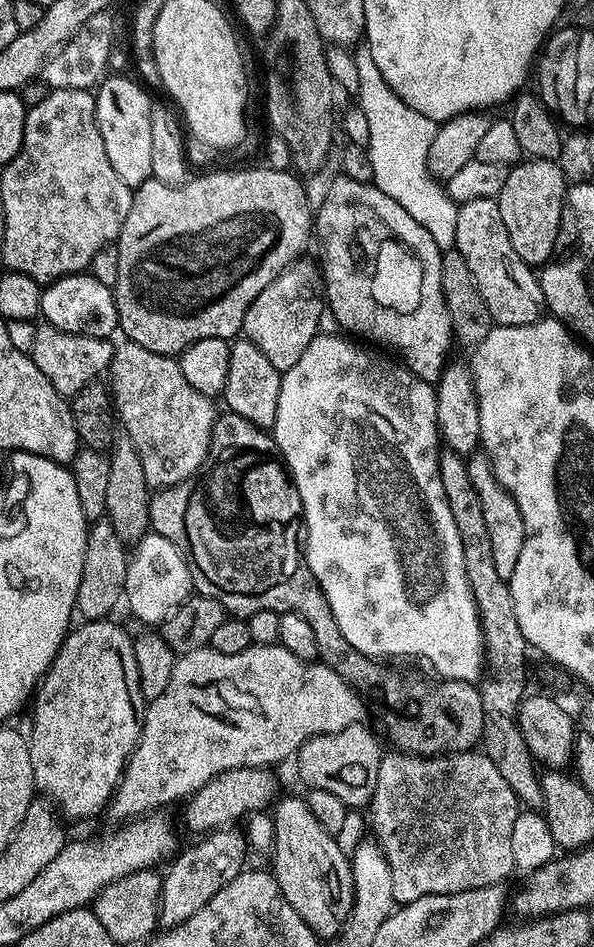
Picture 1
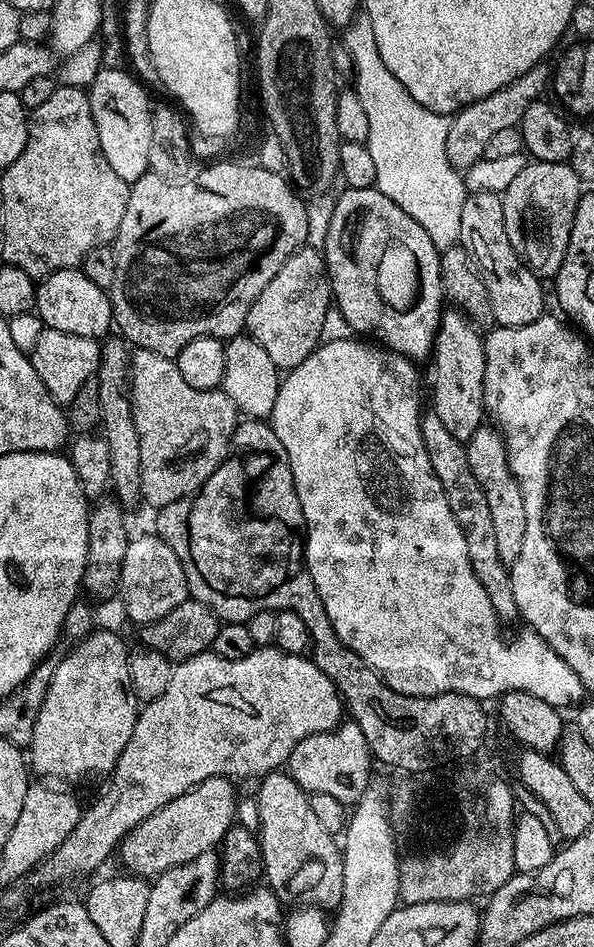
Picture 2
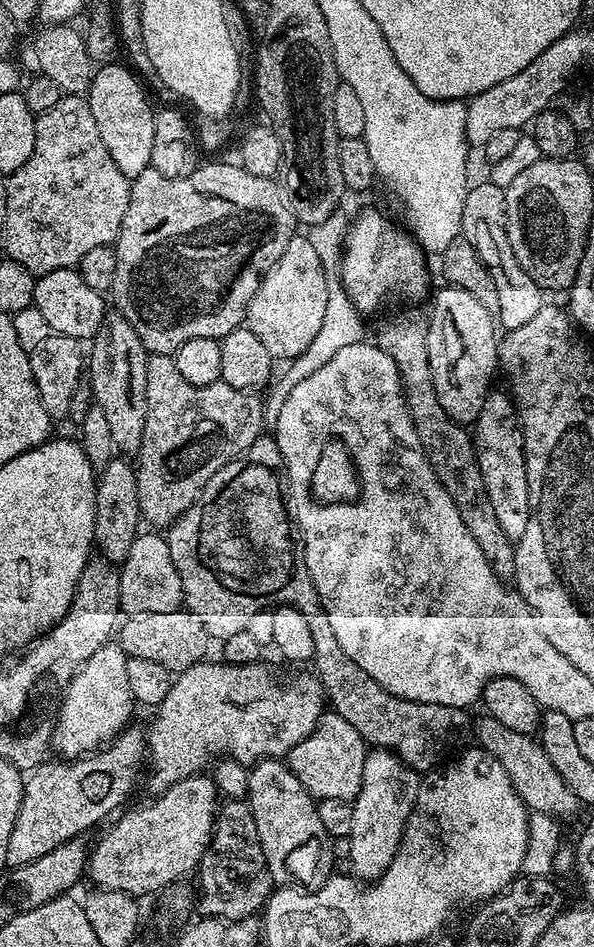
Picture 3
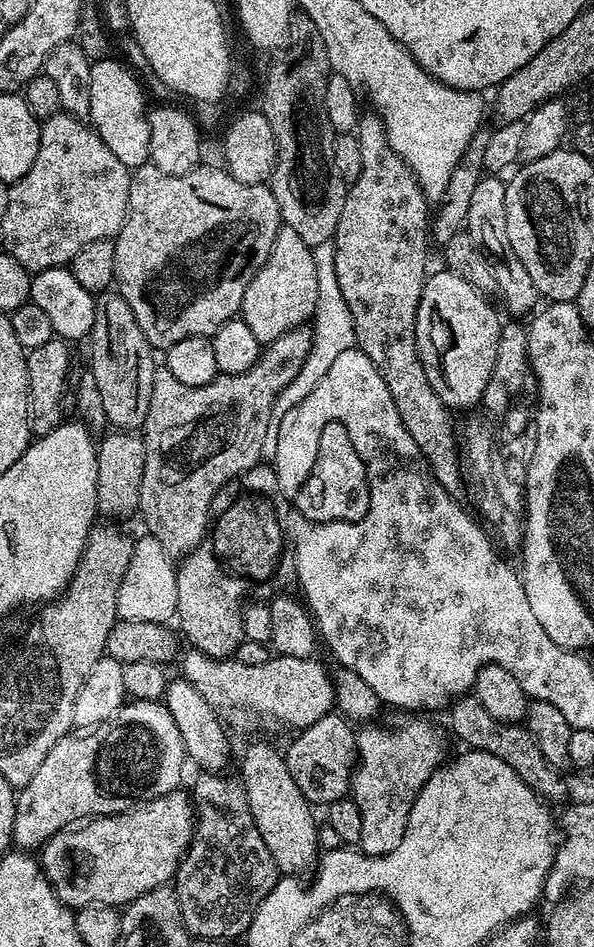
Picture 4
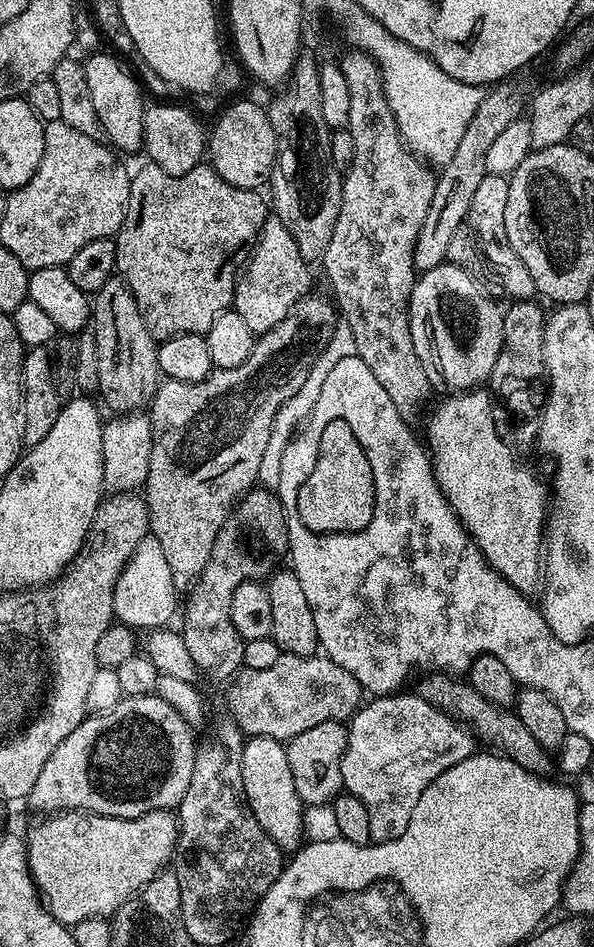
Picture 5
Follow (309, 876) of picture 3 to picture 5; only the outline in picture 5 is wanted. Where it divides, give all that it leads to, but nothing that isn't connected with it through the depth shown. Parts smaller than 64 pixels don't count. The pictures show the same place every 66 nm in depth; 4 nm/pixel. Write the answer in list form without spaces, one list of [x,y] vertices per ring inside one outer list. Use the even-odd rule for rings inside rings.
[[[250,736],[245,739],[242,750],[242,786],[258,826],[270,834],[281,852],[292,854],[304,840],[304,809],[306,805],[294,790],[294,778],[290,778],[290,762],[287,747],[281,741],[265,736]]]

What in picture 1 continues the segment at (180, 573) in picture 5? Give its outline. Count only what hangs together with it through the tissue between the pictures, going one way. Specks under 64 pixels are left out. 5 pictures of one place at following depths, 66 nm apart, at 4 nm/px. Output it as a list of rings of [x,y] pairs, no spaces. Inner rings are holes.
[[[127,338],[121,341],[121,344],[115,345],[112,354],[110,400],[114,405],[119,427],[120,424],[124,427],[121,428],[123,435],[130,438],[142,462],[142,470],[146,474],[149,489],[172,488],[184,480],[193,479],[210,456],[212,430],[216,427],[218,415],[218,409],[212,405],[215,403],[209,397],[198,394],[198,390],[194,390],[194,386],[190,386],[190,382],[182,378],[180,365],[173,357],[146,350],[146,346],[138,346],[138,342]]]

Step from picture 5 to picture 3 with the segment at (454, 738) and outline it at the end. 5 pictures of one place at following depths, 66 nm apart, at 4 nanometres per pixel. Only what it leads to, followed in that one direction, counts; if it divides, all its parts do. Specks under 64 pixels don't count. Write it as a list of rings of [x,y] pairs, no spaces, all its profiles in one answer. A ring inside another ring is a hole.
[[[383,750],[369,751],[366,766],[362,770],[360,793],[351,801],[354,826],[352,835],[346,840],[348,860],[352,863],[350,872],[353,877],[371,882],[388,871],[400,848],[400,840],[404,837],[404,828],[416,804],[421,783],[421,773],[407,768],[394,753]]]

